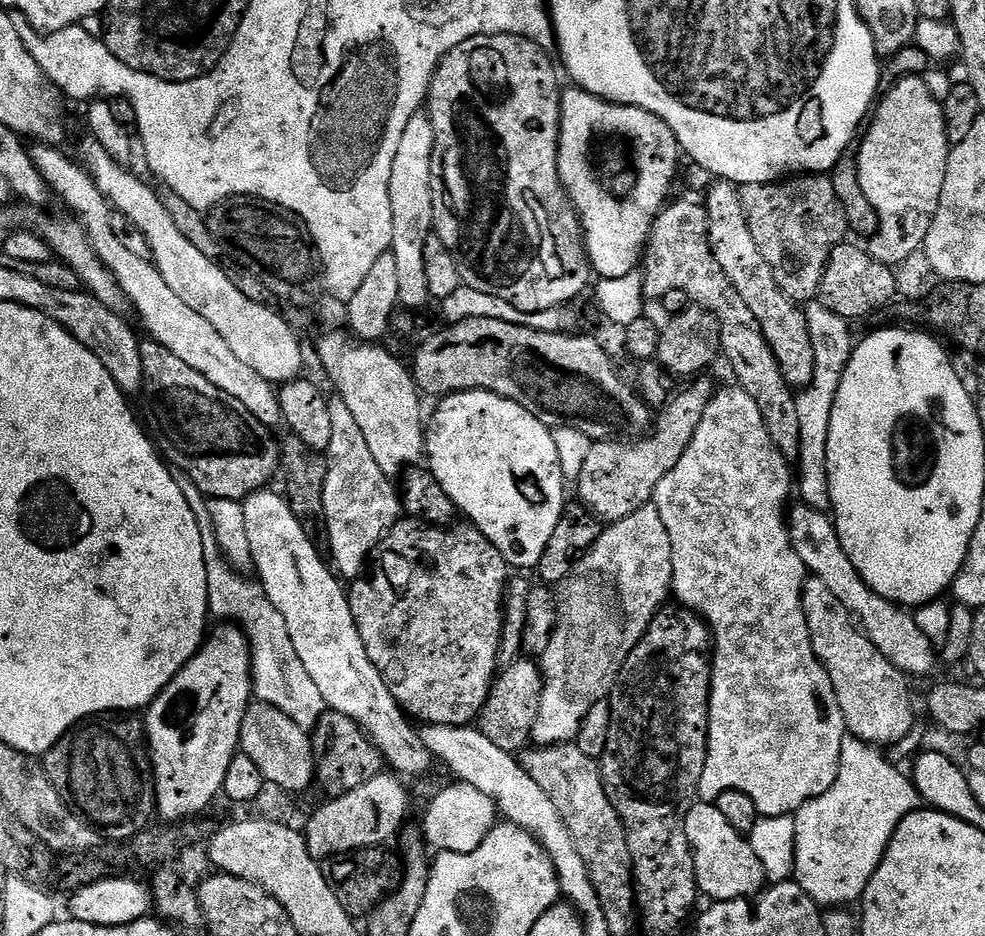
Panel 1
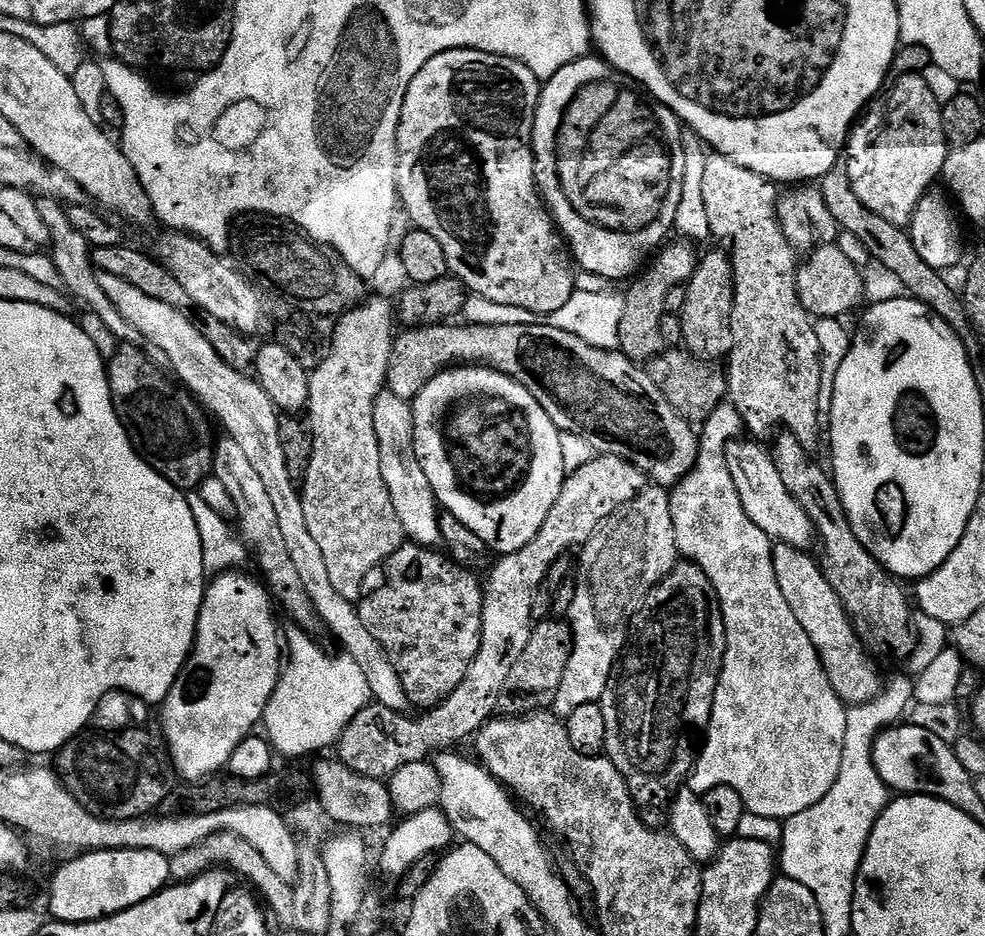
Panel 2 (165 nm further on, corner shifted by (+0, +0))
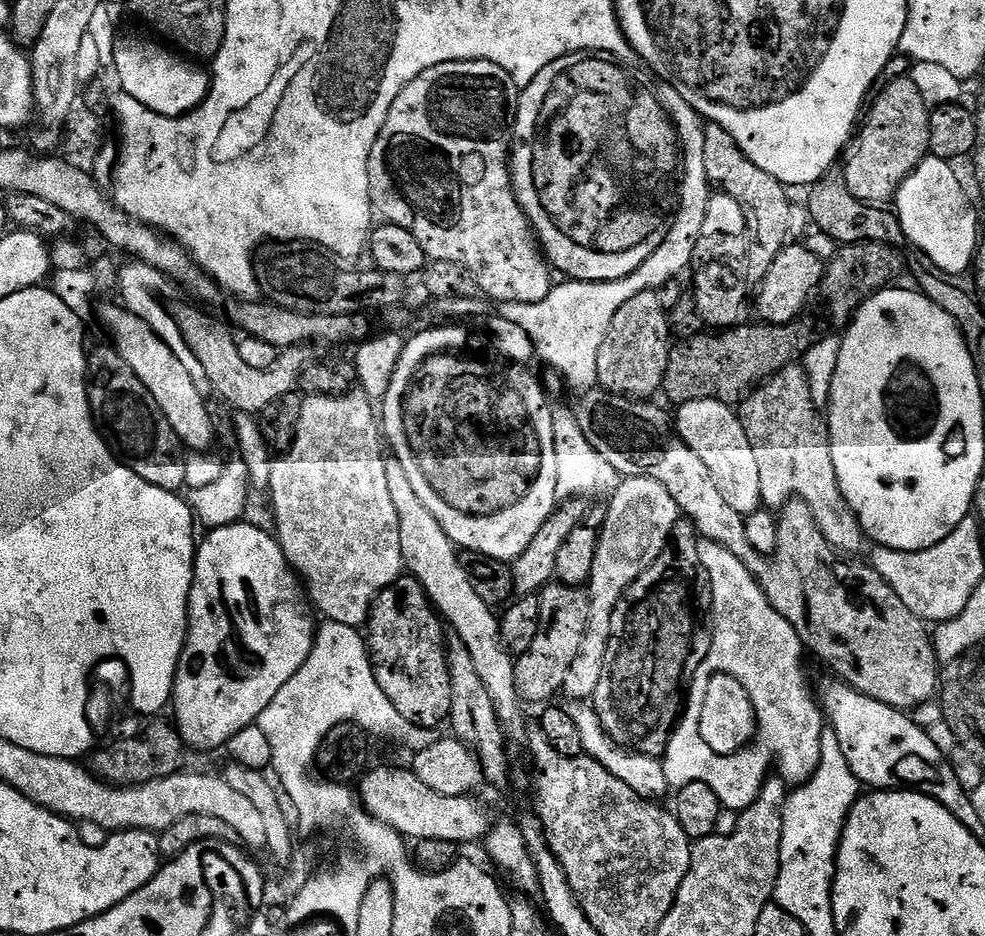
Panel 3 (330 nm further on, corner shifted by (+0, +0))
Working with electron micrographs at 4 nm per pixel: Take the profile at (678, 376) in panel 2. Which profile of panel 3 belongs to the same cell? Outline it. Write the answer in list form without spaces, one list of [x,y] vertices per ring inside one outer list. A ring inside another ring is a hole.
[[[890,244],[843,245],[840,253],[833,260],[827,261],[824,277],[819,286],[820,301],[818,301],[818,296],[811,307],[801,312],[799,316],[795,316],[789,324],[741,322],[734,328],[726,328],[715,334],[701,334],[689,340],[679,341],[668,353],[663,395],[668,395],[673,400],[673,405],[676,406],[699,400],[717,400],[723,404],[739,405],[753,388],[767,380],[769,376],[773,376],[774,373],[780,372],[790,364],[803,361],[804,355],[818,342],[822,342],[822,338],[843,333],[861,304],[869,300],[873,292],[883,292],[893,282],[899,281],[896,279],[899,278],[900,271],[904,268],[904,260],[900,257],[900,251],[899,247]]]

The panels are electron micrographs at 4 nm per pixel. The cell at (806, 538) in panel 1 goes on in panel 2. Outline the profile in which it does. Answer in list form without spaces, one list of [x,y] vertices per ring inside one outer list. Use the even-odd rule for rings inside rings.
[[[737,438],[725,450],[726,466],[734,480],[734,490],[742,500],[742,510],[750,514],[750,522],[758,526],[773,542],[789,544],[795,548],[811,549],[817,539],[812,519],[802,510],[797,493],[790,487],[785,473],[778,470],[775,459],[759,448],[759,443],[748,438]]]

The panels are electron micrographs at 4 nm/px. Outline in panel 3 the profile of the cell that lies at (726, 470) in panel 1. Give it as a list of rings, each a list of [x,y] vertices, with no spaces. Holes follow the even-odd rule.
[[[701,539],[698,558],[702,558],[708,584],[712,587],[712,645],[708,657],[692,675],[682,722],[677,723],[668,740],[662,763],[669,789],[675,790],[690,782],[706,782],[706,786],[718,794],[725,809],[741,813],[760,797],[772,763],[776,763],[780,771],[777,772],[779,779],[789,786],[805,784],[812,777],[822,754],[826,717],[817,697],[816,700],[812,697],[812,688],[804,673],[804,643],[794,626],[770,606],[754,574],[750,574],[747,566],[730,554],[726,546],[718,546],[718,542]],[[715,676],[729,676],[742,682],[756,711],[755,742],[732,756],[714,754],[714,750],[702,742],[700,733],[706,686]]]

